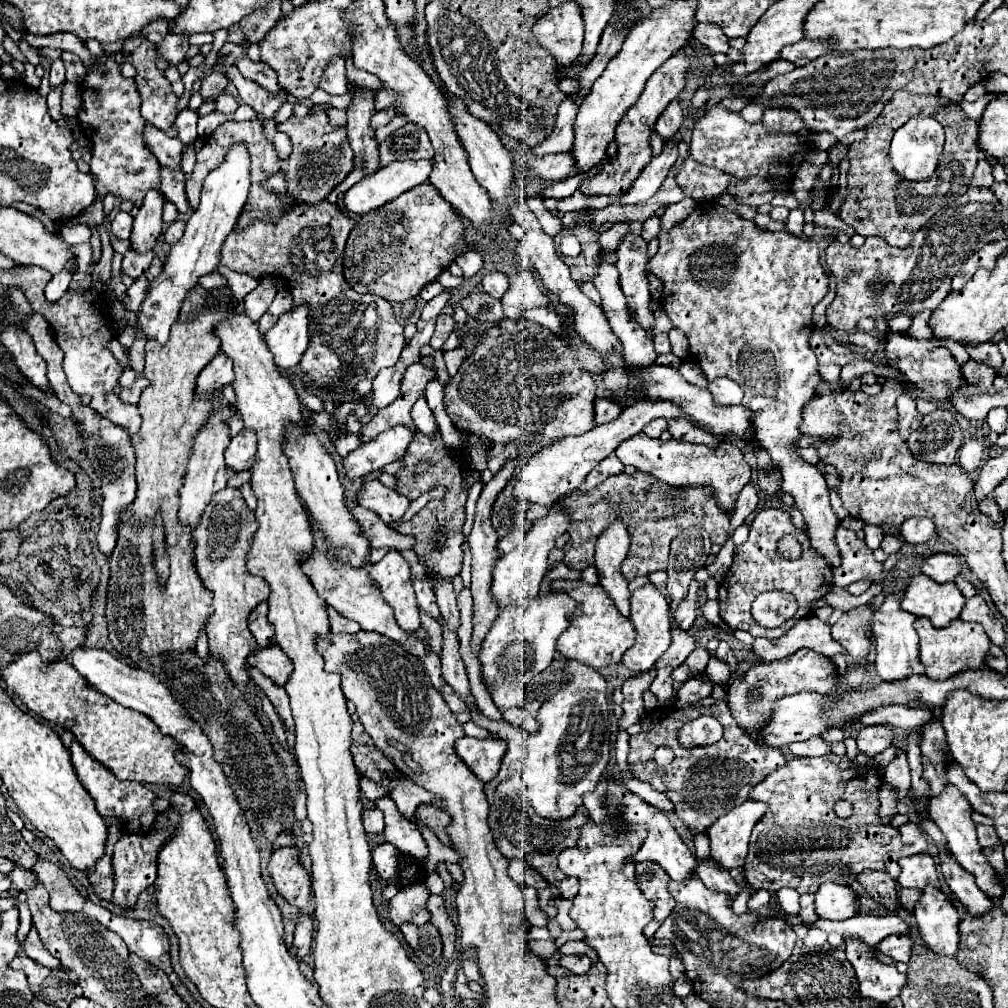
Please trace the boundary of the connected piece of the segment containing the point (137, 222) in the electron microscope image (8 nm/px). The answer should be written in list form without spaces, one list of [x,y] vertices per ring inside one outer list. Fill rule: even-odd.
[[[148,192],[148,196],[144,198],[144,206],[140,208],[132,224],[132,236],[130,236],[132,250],[146,254],[154,248],[164,228],[162,206],[164,206],[164,196],[160,192]]]

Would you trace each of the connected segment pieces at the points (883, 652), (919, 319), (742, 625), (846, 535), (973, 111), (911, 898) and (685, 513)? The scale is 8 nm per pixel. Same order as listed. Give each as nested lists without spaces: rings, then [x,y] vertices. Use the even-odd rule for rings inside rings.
[[[890,594],[872,616],[874,646],[876,646],[874,666],[884,682],[906,680],[912,674],[918,674],[918,676],[924,674],[924,666],[918,660],[918,634],[912,626],[914,620],[916,620],[916,616],[912,616],[900,608],[900,594]]]
[[[922,310],[920,314],[914,316],[914,322],[912,322],[908,332],[912,332],[912,336],[918,336],[918,340],[930,340],[932,338],[932,330],[928,328],[928,316],[930,314],[932,314],[930,310]]]
[[[764,508],[756,514],[748,540],[744,544],[736,546],[734,564],[720,580],[720,590],[718,590],[720,618],[732,632],[746,630],[756,638],[764,636],[764,638],[776,640],[782,634],[786,634],[800,618],[806,618],[812,612],[810,604],[814,600],[826,596],[830,592],[830,588],[832,588],[832,568],[828,568],[828,564],[824,564],[824,560],[820,560],[820,556],[816,556],[812,552],[812,548],[808,548],[808,538],[804,536],[802,530],[798,530],[792,524],[790,514],[786,510],[778,510],[778,508]],[[784,534],[792,534],[800,542],[802,556],[798,560],[786,560],[778,554],[778,542]],[[768,590],[784,590],[784,592],[794,594],[798,600],[798,614],[794,614],[794,618],[788,620],[786,624],[782,624],[780,628],[762,628],[750,614],[750,606],[752,606],[754,598]]]
[[[838,528],[836,544],[842,554],[842,568],[834,570],[834,586],[846,588],[848,584],[862,580],[866,576],[870,576],[872,582],[880,578],[882,564],[874,560],[874,554],[866,546],[866,542],[856,538],[856,532],[848,528]]]
[[[988,92],[988,94],[980,96],[976,102],[966,102],[966,100],[962,100],[962,102],[960,102],[960,108],[966,110],[966,116],[974,116],[974,120],[980,120],[986,104],[988,104],[994,96],[996,96],[996,94],[990,94],[990,92]]]
[[[898,886],[898,898],[900,898],[900,902],[904,904],[904,908],[906,908],[908,912],[912,912],[916,900],[920,898],[920,890],[918,890],[918,888],[902,888],[902,886]]]
[[[618,474],[618,476],[606,478],[602,484],[594,486],[592,490],[586,490],[586,492],[584,490],[572,490],[572,492],[568,492],[568,496],[564,496],[564,500],[560,502],[560,506],[566,508],[568,516],[570,516],[570,528],[568,528],[570,540],[564,546],[564,564],[566,566],[570,566],[574,570],[584,570],[584,568],[592,566],[594,564],[594,544],[596,544],[598,536],[614,520],[620,520],[626,526],[628,534],[630,534],[630,550],[628,550],[626,560],[622,562],[622,576],[626,580],[632,580],[636,576],[646,576],[646,574],[652,574],[656,570],[664,570],[666,564],[668,564],[668,544],[684,528],[690,528],[690,526],[704,528],[710,534],[710,540],[714,544],[718,544],[718,546],[724,546],[726,540],[730,538],[730,516],[726,512],[720,512],[720,506],[716,506],[718,502],[714,500],[710,488],[688,486],[684,490],[684,488],[676,488],[676,486],[664,484],[660,480],[646,480],[646,482],[634,484],[634,490],[642,490],[642,492],[626,492],[626,484],[622,484],[622,474]]]

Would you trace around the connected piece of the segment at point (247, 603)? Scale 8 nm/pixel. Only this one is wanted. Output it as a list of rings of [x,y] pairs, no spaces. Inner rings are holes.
[[[224,488],[212,496],[204,512],[204,520],[192,532],[194,542],[194,568],[204,588],[212,592],[214,616],[206,628],[210,656],[222,660],[228,678],[238,686],[240,692],[246,692],[250,676],[246,672],[246,658],[256,652],[256,640],[248,630],[250,612],[268,600],[270,588],[258,576],[252,576],[246,568],[248,552],[252,548],[252,538],[258,530],[258,522],[250,508],[246,506],[238,488]]]

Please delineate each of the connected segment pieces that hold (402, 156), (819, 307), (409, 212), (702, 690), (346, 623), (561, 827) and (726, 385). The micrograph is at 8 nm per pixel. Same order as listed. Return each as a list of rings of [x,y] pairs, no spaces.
[[[404,124],[394,134],[390,134],[384,144],[380,144],[380,168],[388,166],[394,160],[418,160],[434,158],[434,148],[428,140],[428,134],[414,124]]]
[[[830,278],[830,294],[820,300],[820,304],[816,304],[814,308],[814,328],[826,328],[826,306],[834,300],[834,278]]]
[[[432,184],[404,192],[384,208],[362,216],[350,232],[344,250],[344,278],[358,294],[376,294],[388,302],[404,302],[446,270],[454,246],[464,244],[464,226],[452,206]]]
[[[688,680],[684,682],[678,692],[676,692],[676,702],[680,704],[692,704],[700,702],[702,698],[708,698],[712,692],[712,682],[710,680]]]
[[[328,606],[328,616],[330,616],[330,632],[334,632],[334,634],[358,632],[358,630],[362,630],[358,622],[352,622],[352,620],[340,616],[340,614],[338,614],[334,608],[330,608],[330,606]]]
[[[472,708],[472,720],[490,732],[498,732],[498,736],[508,742],[508,752],[502,760],[498,776],[492,782],[488,782],[484,788],[490,802],[488,824],[494,834],[496,848],[504,852],[506,858],[520,858],[520,860],[526,860],[530,866],[538,866],[540,862],[544,862],[544,878],[548,880],[548,884],[554,884],[556,888],[562,890],[562,896],[566,900],[572,900],[578,892],[578,880],[558,870],[558,854],[560,850],[566,850],[572,844],[576,844],[576,834],[580,834],[580,824],[588,820],[586,808],[580,808],[580,812],[576,812],[572,820],[560,820],[560,824],[552,824],[552,820],[540,820],[540,816],[536,816],[536,812],[532,812],[528,804],[524,804],[524,796],[522,796],[524,780],[520,772],[524,766],[524,740],[528,734],[526,732],[522,734],[522,730],[512,726],[510,722],[488,720],[480,710],[474,710],[474,708]]]
[[[716,378],[708,382],[708,390],[714,396],[714,404],[720,406],[732,406],[732,404],[740,404],[744,392],[740,392],[740,386],[728,378]]]

